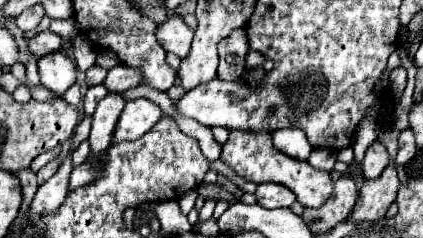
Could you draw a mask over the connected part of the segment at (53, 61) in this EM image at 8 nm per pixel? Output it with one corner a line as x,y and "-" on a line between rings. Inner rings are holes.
60,50
40,58
38,68
40,68
42,86
54,92
56,96
64,96
64,92
76,82
76,66

